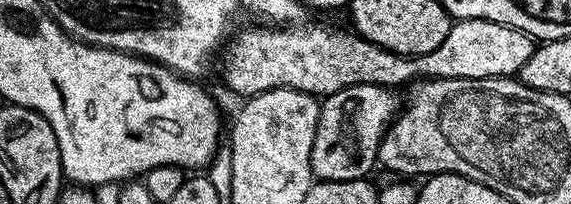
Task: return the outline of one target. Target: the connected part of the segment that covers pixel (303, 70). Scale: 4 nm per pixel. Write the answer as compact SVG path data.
M489 19L456 20L449 35L433 51L420 57L389 52L355 33L326 29L323 25L296 24L294 27L243 29L226 42L225 83L242 98L267 90L290 88L314 97L336 94L355 85L381 85L390 89L416 79L485 79L519 74L537 47L535 38L517 27L493 23Z

